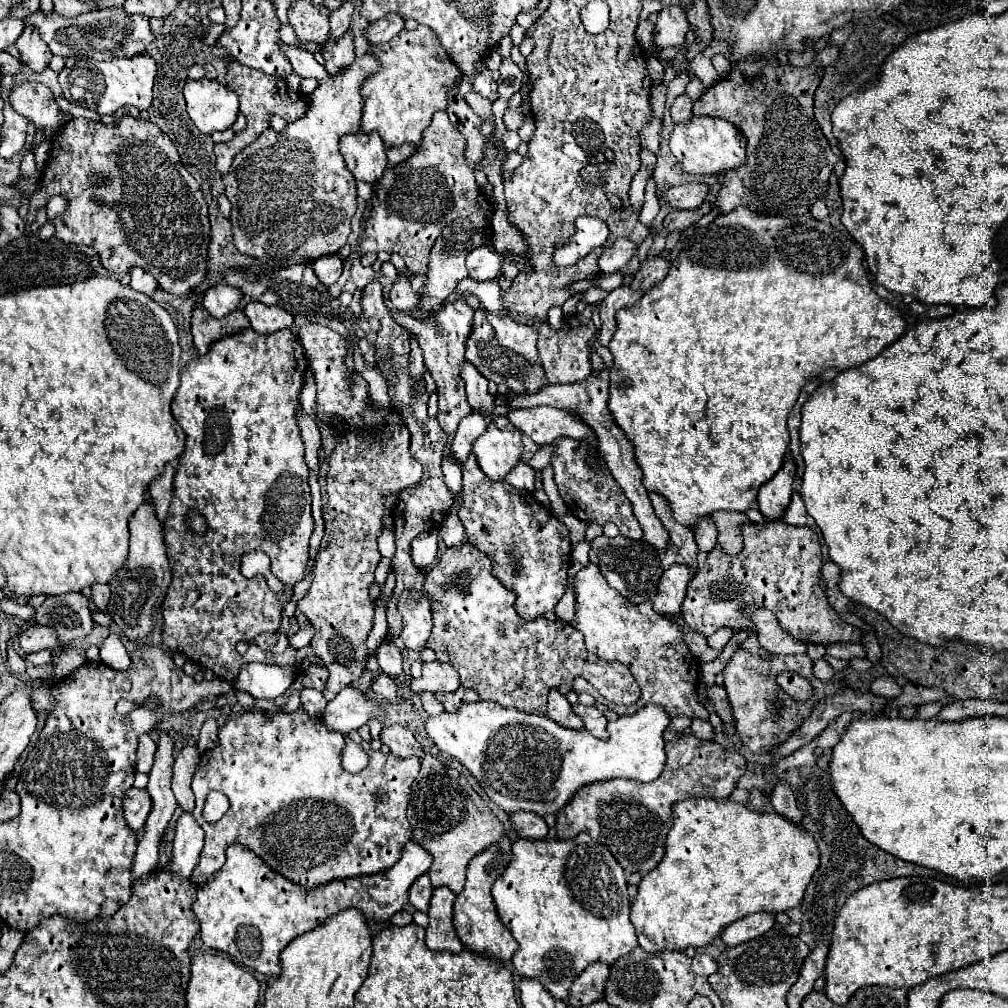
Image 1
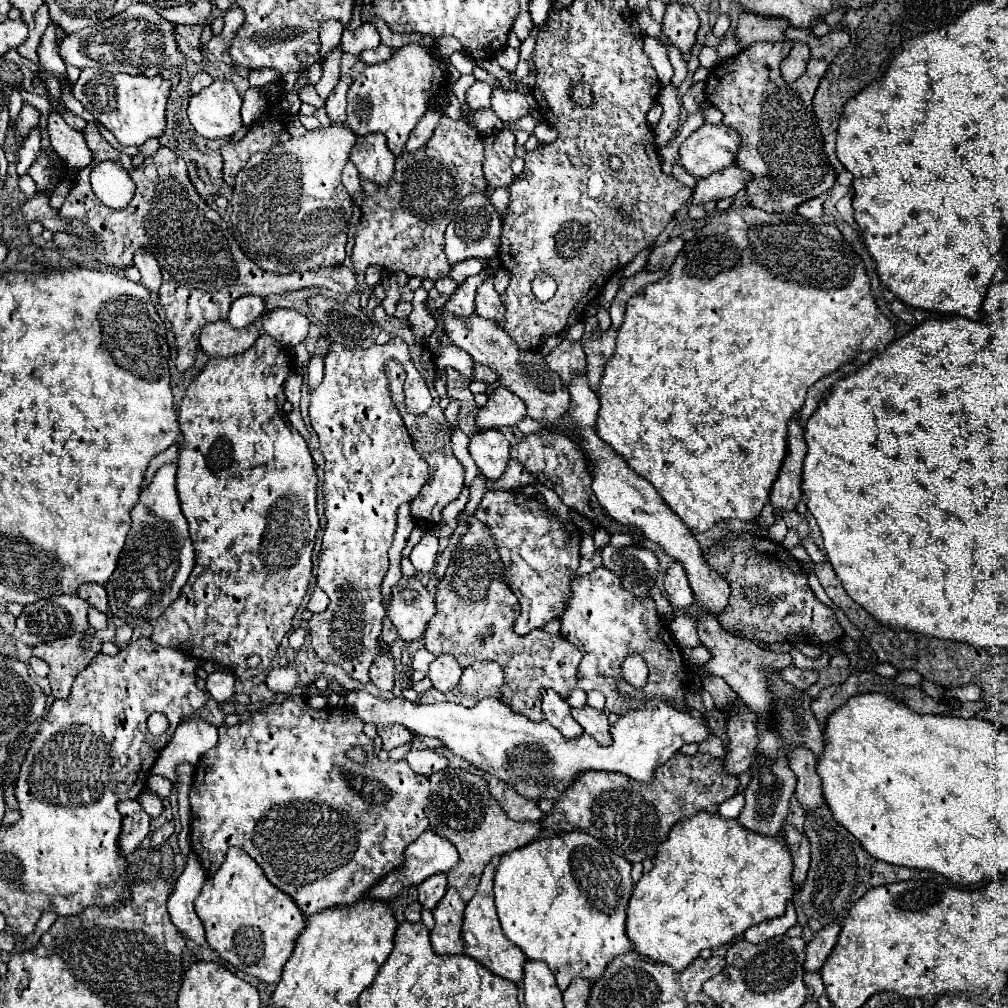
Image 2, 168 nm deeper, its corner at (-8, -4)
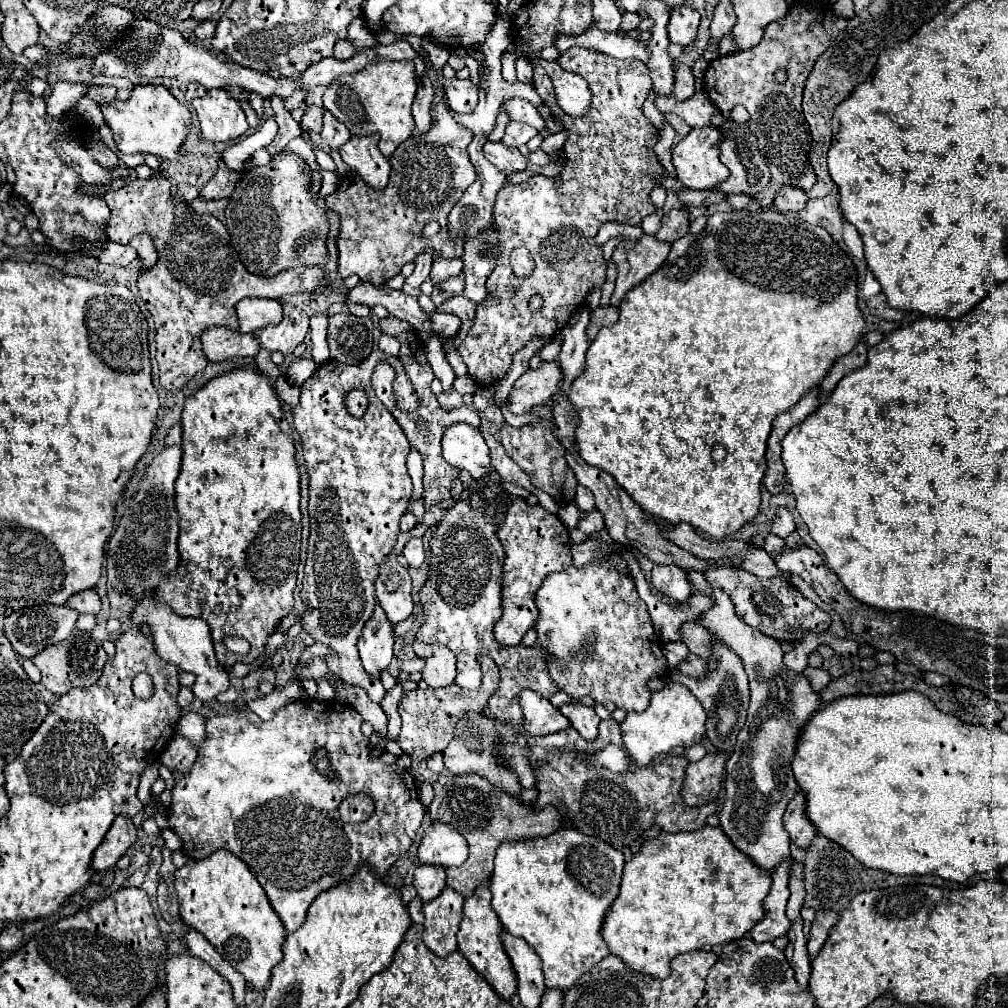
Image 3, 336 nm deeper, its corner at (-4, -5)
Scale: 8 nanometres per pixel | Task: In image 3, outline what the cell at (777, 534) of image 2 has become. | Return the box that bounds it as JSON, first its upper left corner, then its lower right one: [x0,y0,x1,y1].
[763,535,785,555]

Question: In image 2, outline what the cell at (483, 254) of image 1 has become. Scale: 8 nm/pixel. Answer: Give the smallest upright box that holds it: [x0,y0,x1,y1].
[449,258,485,282]

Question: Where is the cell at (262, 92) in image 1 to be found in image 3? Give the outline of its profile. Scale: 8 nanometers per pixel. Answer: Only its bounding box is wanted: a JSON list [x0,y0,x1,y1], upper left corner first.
[201,159,245,199]

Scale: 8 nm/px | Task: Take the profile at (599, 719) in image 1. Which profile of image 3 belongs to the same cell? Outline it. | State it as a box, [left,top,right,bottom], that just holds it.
[559,703,601,741]

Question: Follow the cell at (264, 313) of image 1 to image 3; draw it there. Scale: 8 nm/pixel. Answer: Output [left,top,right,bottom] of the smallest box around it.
[261,303,309,355]

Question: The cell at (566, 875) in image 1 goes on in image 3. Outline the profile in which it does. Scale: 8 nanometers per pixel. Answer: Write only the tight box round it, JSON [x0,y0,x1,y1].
[489,829,625,989]

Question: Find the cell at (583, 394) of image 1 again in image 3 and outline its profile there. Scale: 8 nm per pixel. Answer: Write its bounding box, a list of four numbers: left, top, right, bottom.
[586,306,619,341]

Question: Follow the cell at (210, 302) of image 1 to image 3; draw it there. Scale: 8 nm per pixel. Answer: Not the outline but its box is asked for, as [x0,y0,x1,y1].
[235,297,283,333]

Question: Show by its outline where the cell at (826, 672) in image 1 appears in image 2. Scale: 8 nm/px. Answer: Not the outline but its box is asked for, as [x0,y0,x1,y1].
[781,666,819,690]

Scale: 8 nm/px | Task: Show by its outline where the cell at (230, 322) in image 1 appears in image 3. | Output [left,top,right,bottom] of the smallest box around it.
[201,327,259,361]

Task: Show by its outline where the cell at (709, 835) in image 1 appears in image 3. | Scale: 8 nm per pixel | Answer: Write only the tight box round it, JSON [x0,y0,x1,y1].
[603,825,771,979]

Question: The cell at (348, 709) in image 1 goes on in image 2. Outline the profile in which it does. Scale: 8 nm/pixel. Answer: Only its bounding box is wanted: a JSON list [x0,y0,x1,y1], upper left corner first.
[329,682,709,800]

